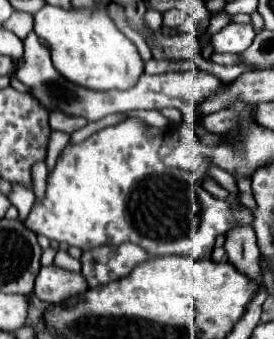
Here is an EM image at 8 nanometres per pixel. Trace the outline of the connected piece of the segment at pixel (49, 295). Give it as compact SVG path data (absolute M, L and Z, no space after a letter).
M57 265L41 267L35 279L35 295L45 303L63 303L87 291L87 283L81 273L69 273Z

